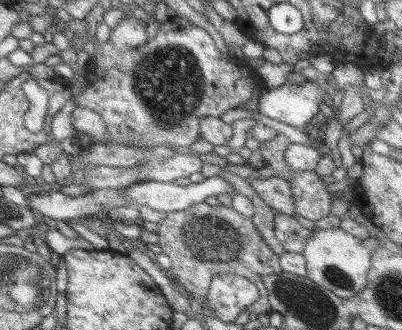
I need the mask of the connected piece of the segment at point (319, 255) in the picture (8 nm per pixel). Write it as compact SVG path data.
M338 227L314 228L309 237L306 237L300 254L304 257L307 279L339 299L349 299L365 285L366 273L370 266L370 252L359 238Z

